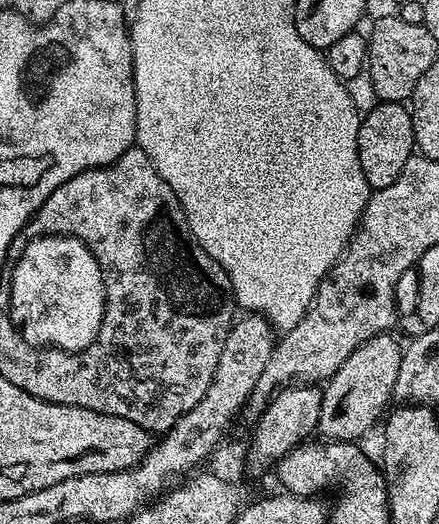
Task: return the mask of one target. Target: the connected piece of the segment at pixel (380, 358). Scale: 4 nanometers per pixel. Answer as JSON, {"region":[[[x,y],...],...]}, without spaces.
{"region":[[[386,333],[366,340],[366,344],[346,356],[346,364],[342,364],[342,368],[338,368],[338,372],[328,379],[322,390],[322,412],[318,427],[321,439],[356,442],[376,421],[379,423],[385,417],[389,409],[388,402],[393,401],[392,393],[398,380],[398,364],[402,353],[401,343],[396,343],[392,337],[391,333]]]}

